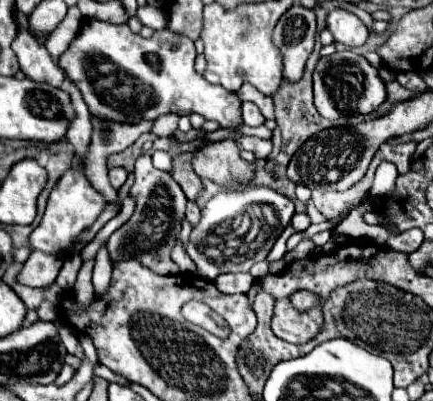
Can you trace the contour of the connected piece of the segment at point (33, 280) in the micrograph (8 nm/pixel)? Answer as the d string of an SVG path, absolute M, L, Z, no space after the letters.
M32 252L28 256L28 260L22 264L16 282L26 284L26 286L34 286L34 288L42 288L48 286L56 280L58 272L62 268L62 260L58 260L56 256L50 254L42 254L42 252Z

